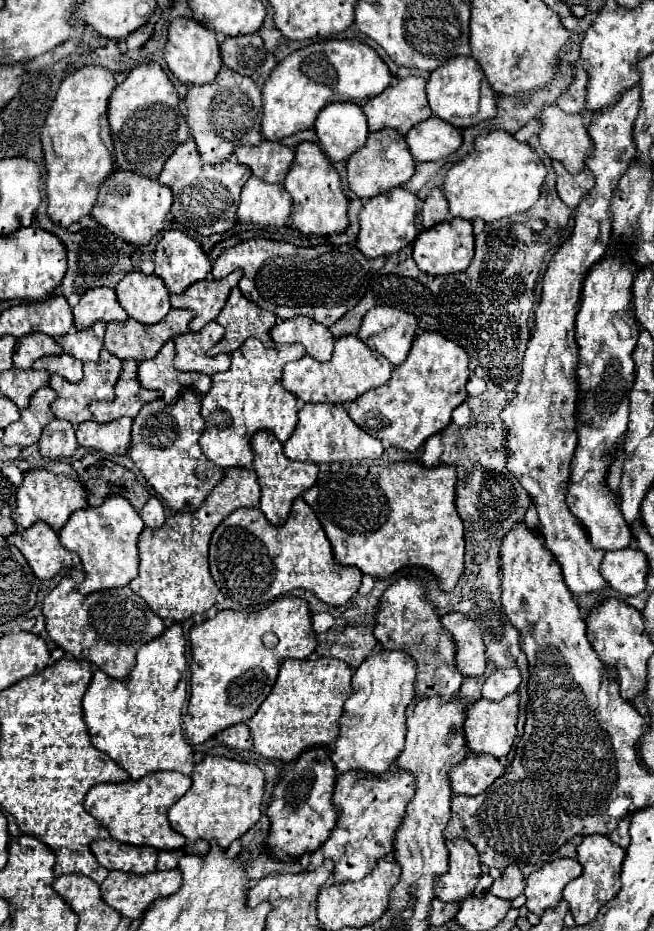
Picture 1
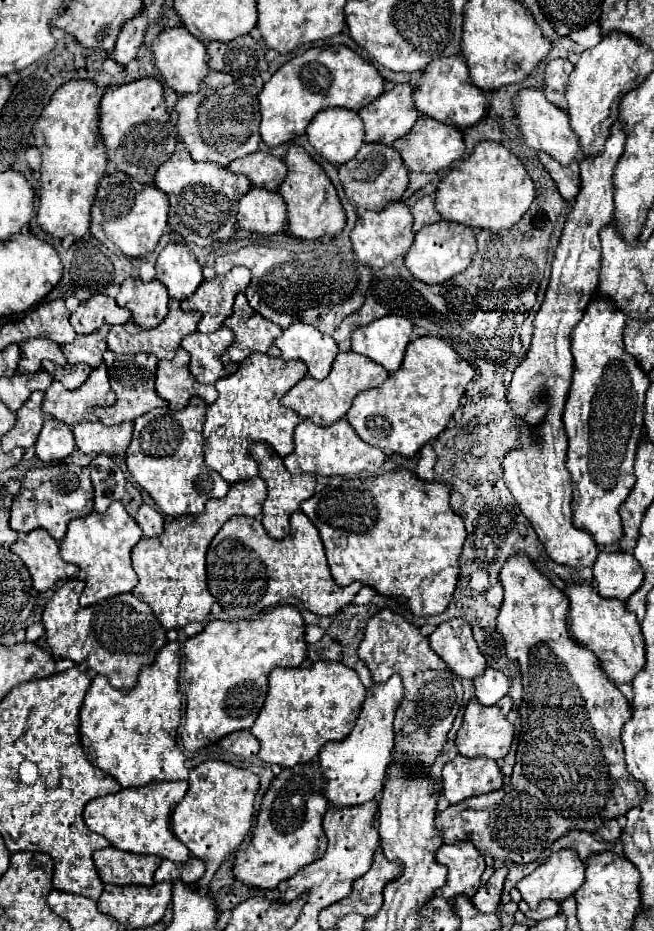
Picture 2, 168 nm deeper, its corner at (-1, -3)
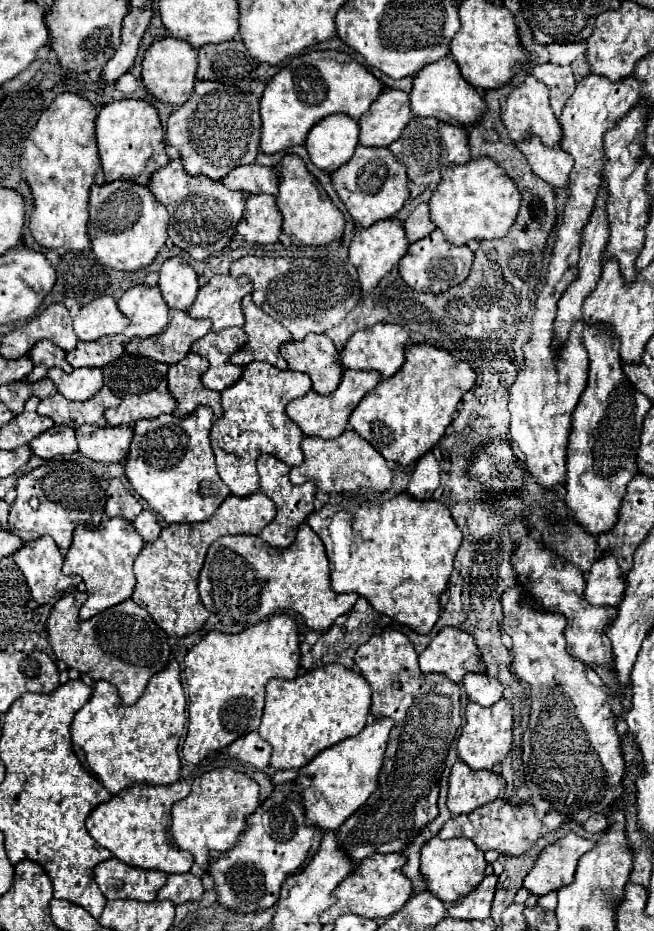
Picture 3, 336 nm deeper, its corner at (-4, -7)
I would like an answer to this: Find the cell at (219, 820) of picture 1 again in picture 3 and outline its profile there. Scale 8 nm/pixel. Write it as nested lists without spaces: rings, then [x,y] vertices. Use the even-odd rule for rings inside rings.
[[[214,768],[192,782],[188,798],[172,806],[170,834],[178,848],[188,850],[200,870],[208,872],[210,852],[224,852],[236,846],[236,840],[246,828],[246,818],[260,806],[258,784],[232,768]]]

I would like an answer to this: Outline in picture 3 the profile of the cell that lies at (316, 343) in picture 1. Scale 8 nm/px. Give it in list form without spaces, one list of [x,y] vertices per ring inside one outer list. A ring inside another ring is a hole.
[[[308,334],[304,340],[286,342],[280,346],[280,354],[286,358],[290,370],[310,376],[312,388],[318,394],[336,390],[344,368],[336,346],[326,334]]]

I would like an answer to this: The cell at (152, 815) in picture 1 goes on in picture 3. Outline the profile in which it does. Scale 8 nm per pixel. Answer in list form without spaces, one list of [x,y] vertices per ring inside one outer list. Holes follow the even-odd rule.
[[[178,780],[176,784],[160,788],[128,788],[128,792],[120,792],[112,796],[112,800],[96,806],[86,818],[86,828],[100,846],[108,848],[118,860],[130,866],[162,870],[166,874],[188,872],[194,864],[192,854],[172,844],[168,834],[170,808],[188,794],[190,784],[186,780]]]

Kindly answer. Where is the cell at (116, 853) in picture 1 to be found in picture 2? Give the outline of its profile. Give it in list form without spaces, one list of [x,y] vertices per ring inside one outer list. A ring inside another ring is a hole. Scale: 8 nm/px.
[[[103,848],[93,854],[95,868],[99,872],[101,882],[105,884],[141,884],[153,886],[153,874],[161,864],[157,856],[143,856],[143,854],[129,854],[117,848]]]

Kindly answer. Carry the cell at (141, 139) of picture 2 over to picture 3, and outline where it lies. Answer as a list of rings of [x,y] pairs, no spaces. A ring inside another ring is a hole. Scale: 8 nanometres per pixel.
[[[132,98],[106,104],[96,118],[96,140],[100,164],[108,182],[126,178],[136,184],[148,184],[150,176],[170,162],[166,154],[164,128],[160,124],[158,110],[146,100]]]

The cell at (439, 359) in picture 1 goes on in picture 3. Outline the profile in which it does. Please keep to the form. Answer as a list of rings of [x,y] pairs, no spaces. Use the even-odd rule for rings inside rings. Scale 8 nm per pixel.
[[[412,344],[406,348],[406,362],[396,372],[396,376],[390,376],[382,380],[364,400],[356,406],[356,410],[350,416],[352,430],[362,436],[366,442],[370,442],[386,460],[394,460],[398,464],[414,464],[420,456],[424,456],[446,432],[446,428],[452,424],[454,414],[458,410],[458,402],[462,400],[464,392],[468,392],[476,382],[476,372],[462,360],[456,360],[450,352],[444,352],[442,348],[430,346],[430,344]]]

